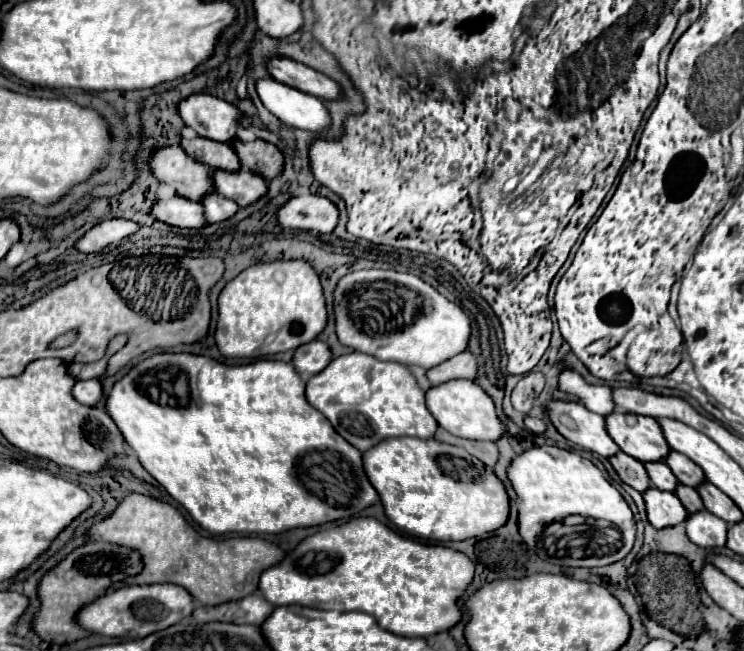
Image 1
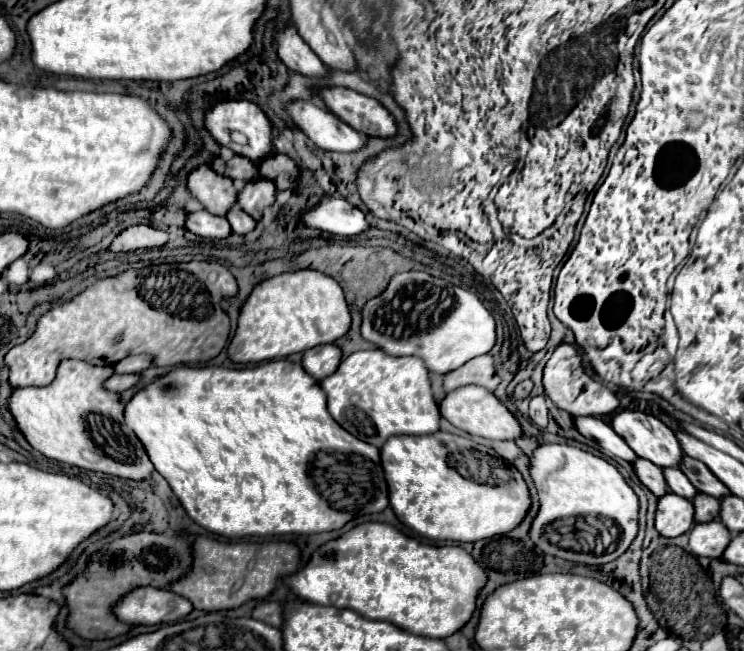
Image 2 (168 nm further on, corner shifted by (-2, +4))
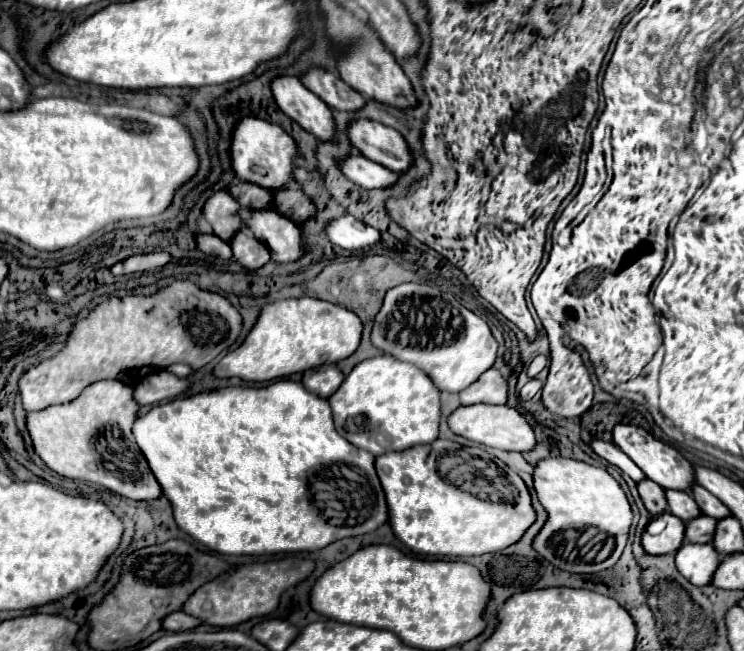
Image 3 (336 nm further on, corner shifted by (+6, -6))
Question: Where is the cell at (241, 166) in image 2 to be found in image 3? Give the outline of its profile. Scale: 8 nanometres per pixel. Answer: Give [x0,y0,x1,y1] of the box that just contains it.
[228,182,272,210]

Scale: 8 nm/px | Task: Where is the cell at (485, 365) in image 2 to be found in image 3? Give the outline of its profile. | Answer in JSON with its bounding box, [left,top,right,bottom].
[460,368,508,404]

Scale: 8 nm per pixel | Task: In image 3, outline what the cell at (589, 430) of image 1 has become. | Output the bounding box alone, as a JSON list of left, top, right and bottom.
[590,440,646,482]

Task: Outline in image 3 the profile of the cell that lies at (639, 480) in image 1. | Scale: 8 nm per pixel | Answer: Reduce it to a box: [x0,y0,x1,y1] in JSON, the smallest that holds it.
[638,478,668,516]

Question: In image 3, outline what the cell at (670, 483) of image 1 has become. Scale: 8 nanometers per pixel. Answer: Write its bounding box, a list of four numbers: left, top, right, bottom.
[666,490,700,522]

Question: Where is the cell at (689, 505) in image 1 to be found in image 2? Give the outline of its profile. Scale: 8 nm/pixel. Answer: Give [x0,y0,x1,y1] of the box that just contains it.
[694,494,720,522]

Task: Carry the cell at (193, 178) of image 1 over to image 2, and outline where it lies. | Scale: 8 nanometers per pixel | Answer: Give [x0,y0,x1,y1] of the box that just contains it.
[188,164,236,216]

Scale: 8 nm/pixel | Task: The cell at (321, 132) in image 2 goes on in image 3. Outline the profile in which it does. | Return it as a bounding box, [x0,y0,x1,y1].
[342,154,398,190]

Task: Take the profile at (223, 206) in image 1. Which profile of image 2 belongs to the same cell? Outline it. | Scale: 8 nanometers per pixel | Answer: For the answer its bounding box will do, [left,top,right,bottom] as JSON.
[226,206,256,234]

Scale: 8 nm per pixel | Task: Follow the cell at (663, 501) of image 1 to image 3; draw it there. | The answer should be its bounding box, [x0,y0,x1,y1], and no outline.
[642,512,684,556]

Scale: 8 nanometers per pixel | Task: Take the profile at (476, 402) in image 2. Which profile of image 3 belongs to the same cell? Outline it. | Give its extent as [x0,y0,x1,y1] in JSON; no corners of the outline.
[448,404,536,452]

